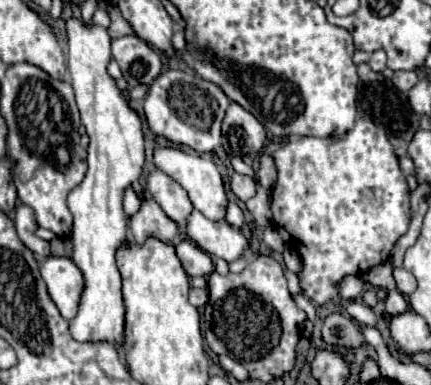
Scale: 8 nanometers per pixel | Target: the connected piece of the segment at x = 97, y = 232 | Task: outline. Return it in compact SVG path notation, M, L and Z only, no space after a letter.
M78 18L66 20L68 34L68 72L80 110L80 120L90 138L88 170L80 186L68 194L68 208L74 216L72 226L72 260L82 270L86 288L78 314L70 320L70 334L80 340L124 342L124 302L122 278L116 268L116 250L128 246L128 216L122 210L122 198L134 180L140 178L144 166L144 134L142 120L122 96L116 80L108 74L110 36L102 26L88 24Z

